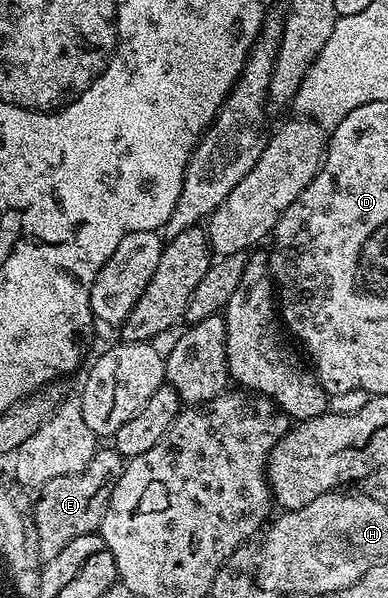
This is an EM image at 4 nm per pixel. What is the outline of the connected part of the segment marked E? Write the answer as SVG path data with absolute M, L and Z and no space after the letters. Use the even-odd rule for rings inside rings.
M101 446L81 472L54 477L39 487L37 495L40 496L35 496L32 519L41 560L58 557L58 553L62 553L62 549L66 549L74 537L99 532L100 522L108 508L114 485L118 485L118 477L122 477L125 462L115 446Z

